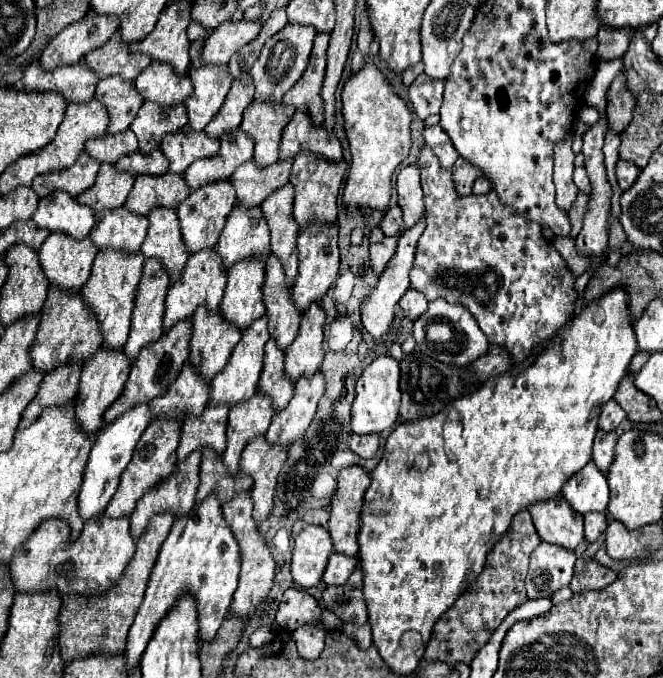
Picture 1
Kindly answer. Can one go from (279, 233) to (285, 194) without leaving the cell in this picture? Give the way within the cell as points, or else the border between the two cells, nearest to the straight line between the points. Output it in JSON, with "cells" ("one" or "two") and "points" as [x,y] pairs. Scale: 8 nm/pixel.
{"cells":"one","points":[[280,213]]}

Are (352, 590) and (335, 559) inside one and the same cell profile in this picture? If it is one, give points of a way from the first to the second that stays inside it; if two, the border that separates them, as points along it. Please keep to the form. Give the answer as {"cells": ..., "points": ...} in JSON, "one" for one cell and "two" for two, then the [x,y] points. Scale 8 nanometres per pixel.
{"cells":"two","points":[[326,586],[343,586],[348,581],[348,578],[350,578],[350,576],[352,575],[352,572],[356,569],[358,562]]}

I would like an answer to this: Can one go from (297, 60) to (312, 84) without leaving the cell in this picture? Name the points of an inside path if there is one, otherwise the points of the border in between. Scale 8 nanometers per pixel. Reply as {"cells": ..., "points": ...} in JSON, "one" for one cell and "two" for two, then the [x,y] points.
{"cells":"two","points":[[282,103],[284,94],[287,94],[287,91],[300,80],[301,75],[304,74],[308,67],[317,32]]}

